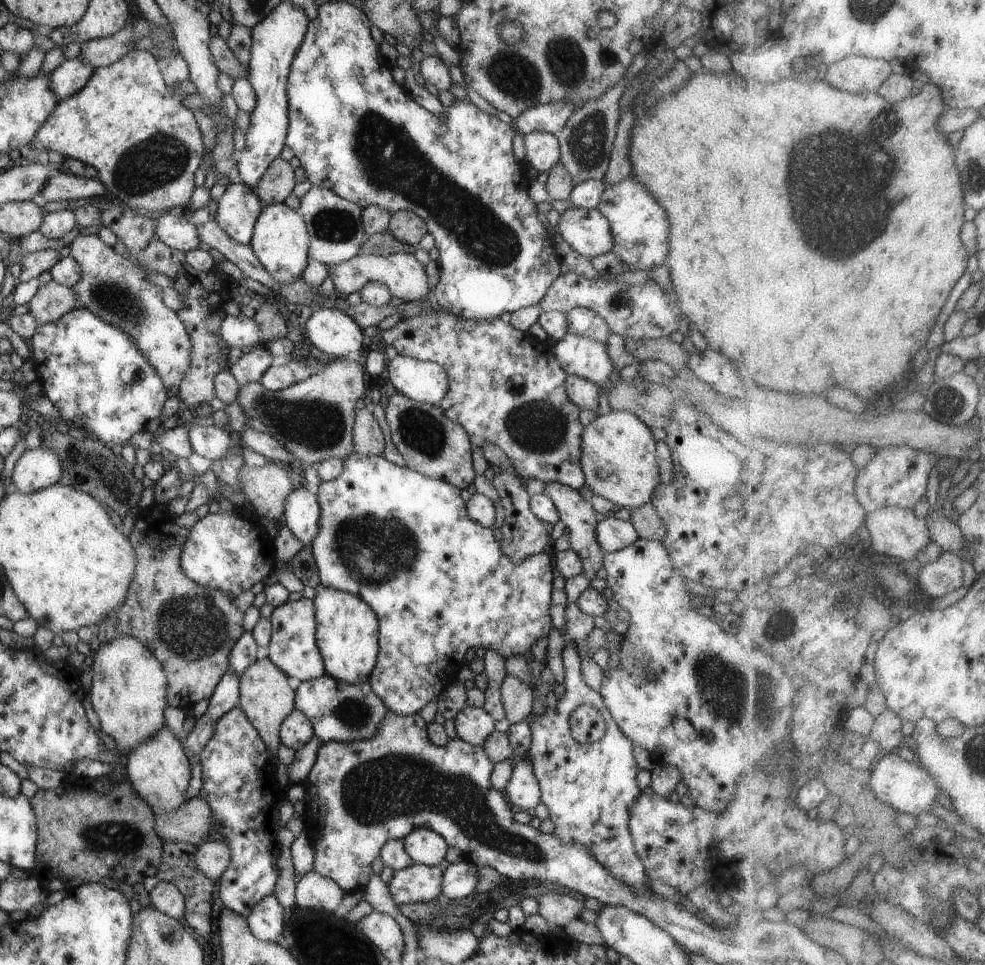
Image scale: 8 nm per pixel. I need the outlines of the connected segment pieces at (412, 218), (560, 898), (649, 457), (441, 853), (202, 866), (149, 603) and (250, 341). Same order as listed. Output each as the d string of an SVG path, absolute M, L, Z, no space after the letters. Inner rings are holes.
M398 211L391 216L387 231L400 242L418 248L427 232L427 224L417 214Z
M546 893L541 894L538 898L538 911L537 913L544 918L547 922L547 926L550 930L554 928L562 928L567 922L580 918L581 912L586 909L582 900L576 900L569 895L563 895L560 893Z
M611 411L608 415L597 416L592 423L583 427L580 460L585 484L592 490L592 494L607 498L615 504L616 509L633 509L650 503L656 487L661 483L656 456L656 440L652 436L649 426L628 411ZM600 468L608 474L606 478L598 476L596 470L600 470Z
M428 828L414 829L403 839L405 851L414 863L436 867L445 858L449 844L437 832Z
M204 841L195 850L195 861L198 870L211 878L218 880L228 868L231 861L230 847L221 841Z
M156 503L145 509L138 508L134 526L132 526L132 531L128 536L137 556L135 573L133 579L131 580L126 600L123 601L123 605L114 612L111 612L110 616L107 617L104 622L99 624L97 636L102 645L108 644L108 642L118 637L134 637L142 642L142 644L145 644L149 648L150 652L152 652L152 654L158 659L158 662L161 662L164 667L167 676L167 706L173 706L190 711L195 704L200 702L200 700L209 700L212 696L218 681L229 670L230 651L236 644L238 638L242 636L245 628L243 627L243 612L240 611L236 605L234 605L234 598L232 598L232 596L228 595L227 592L220 591L218 589L200 586L198 583L191 581L190 577L187 577L184 574L180 564L180 553L183 544L186 542L189 529L184 526L179 526L175 522L175 517L176 516L174 515L170 515L167 509L164 511L157 509Z
M242 313L238 316L226 314L222 319L219 333L229 349L250 348L262 344L260 327L253 318Z

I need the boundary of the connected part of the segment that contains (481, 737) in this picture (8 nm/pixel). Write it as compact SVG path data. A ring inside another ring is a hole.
M464 707L452 716L458 738L482 745L494 730L495 720L482 707Z

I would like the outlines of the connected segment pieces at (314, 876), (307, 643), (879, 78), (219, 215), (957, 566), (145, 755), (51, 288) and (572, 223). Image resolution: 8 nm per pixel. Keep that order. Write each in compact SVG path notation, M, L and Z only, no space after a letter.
M312 870L297 880L295 904L308 910L334 913L341 911L344 893L333 880Z
M302 596L297 601L290 601L274 608L271 617L272 632L268 645L270 659L290 678L300 682L316 680L326 674L322 655L316 642L315 606L310 599Z
M856 55L834 64L828 80L843 91L867 93L879 91L892 75L892 62Z
M238 180L227 186L219 200L215 221L236 242L250 242L258 216L263 209L256 191Z
M944 551L936 562L922 566L918 577L922 590L936 598L965 586L964 563L961 556Z
M165 724L153 737L140 743L126 760L126 775L133 791L155 815L173 813L190 800L186 796L191 776L191 764L182 746Z
M54 280L41 284L34 298L28 302L29 313L34 316L38 325L57 321L76 306L77 294L73 288Z
M574 207L561 214L558 234L578 254L591 259L613 250L611 226L598 209Z

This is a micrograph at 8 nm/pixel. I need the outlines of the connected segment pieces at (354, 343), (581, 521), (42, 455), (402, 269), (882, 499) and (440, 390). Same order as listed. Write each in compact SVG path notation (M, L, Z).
M338 308L314 310L305 322L305 337L312 346L334 358L360 355L367 343L361 326Z
M550 481L545 484L543 491L554 503L559 514L559 520L567 526L567 535L570 540L570 549L572 549L582 562L582 574L588 580L596 579L596 572L603 566L605 552L598 546L595 535L596 511L590 504L585 495L581 495L575 488L567 487L558 481Z
M41 446L25 450L12 472L12 490L31 493L59 482L62 474L60 459Z
M394 253L387 257L354 255L347 261L329 266L328 272L334 282L336 295L339 297L347 297L349 294L359 292L368 281L378 281L384 284L392 296L396 296L406 303L426 300L432 294L425 266L416 259L414 253Z
M886 447L868 466L859 470L857 493L864 508L870 513L884 507L913 509L926 498L930 472L938 464L938 456L910 447Z
M397 355L393 360L386 361L388 378L398 393L406 395L413 401L438 406L449 392L449 378L446 371L439 364L432 361L421 361L404 355Z

